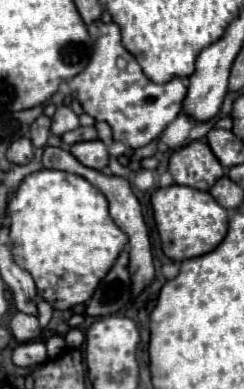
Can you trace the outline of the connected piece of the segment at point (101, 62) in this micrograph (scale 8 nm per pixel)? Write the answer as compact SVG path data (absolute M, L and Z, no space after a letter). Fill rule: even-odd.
M98 20L90 26L90 34L94 40L94 52L86 70L68 82L72 96L82 102L84 112L88 112L92 118L110 124L116 142L124 142L130 148L150 144L182 112L188 88L180 78L174 78L166 84L156 84L146 78L142 66L138 66L136 58L122 46L120 28L114 22L104 24ZM118 58L124 58L128 62L124 70L118 68Z

